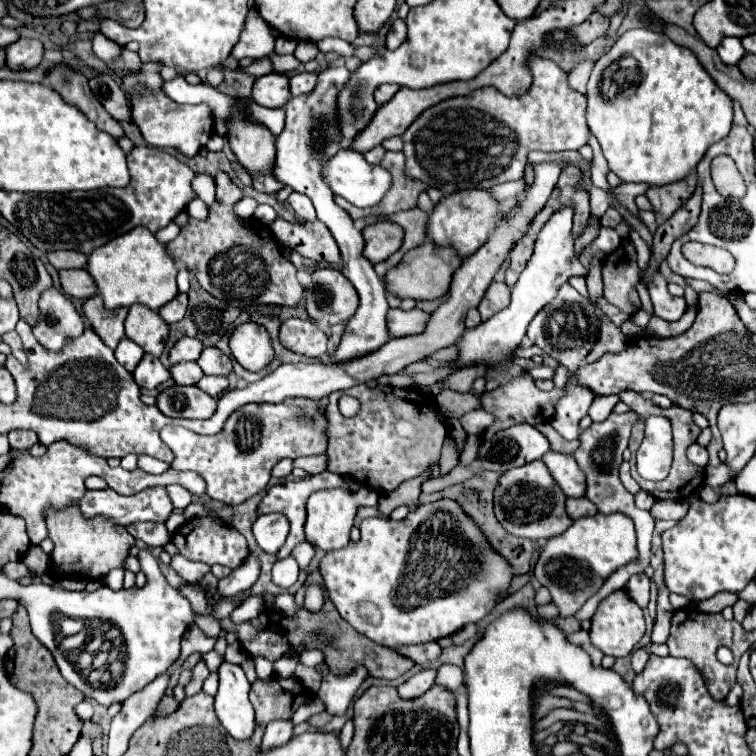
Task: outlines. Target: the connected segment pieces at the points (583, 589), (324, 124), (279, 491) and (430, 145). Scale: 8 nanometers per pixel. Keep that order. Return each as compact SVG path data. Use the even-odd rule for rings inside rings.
M596 514L592 518L578 518L564 534L550 538L542 548L542 554L534 568L534 576L542 586L550 590L552 602L560 608L560 616L566 618L576 614L584 606L584 602L602 588L602 584L610 574L614 574L614 570L634 560L638 560L634 522L626 514Z
M326 68L318 74L318 84L312 92L308 92L306 96L296 96L286 104L286 128L276 138L276 166L274 166L274 176L280 182L284 182L286 186L290 186L300 194L306 194L314 202L318 220L322 220L328 226L342 252L342 274L352 282L352 286L360 296L360 306L356 314L346 322L346 332L342 336L340 346L332 352L332 356L328 356L334 362L344 362L364 356L368 352L378 350L384 342L390 340L390 332L386 328L388 302L384 296L386 294L384 282L374 272L372 262L362 256L362 248L364 248L362 232L354 228L352 218L334 202L334 192L320 176L322 162L326 162L338 150L348 146L346 142L342 144L340 130L338 130L338 116L336 116L336 96L348 78L350 78L348 68Z
M322 472L316 476L304 478L304 480L278 484L278 486L270 488L268 494L264 496L262 514L280 512L280 514L286 514L290 520L290 534L288 534L286 544L280 548L278 558L290 556L292 548L306 540L302 536L302 520L306 520L306 500L314 490L322 490L322 488L344 488L344 490L348 490L342 476L332 474L332 472Z
M534 56L530 60L532 70L532 88L524 96L504 96L496 88L480 88L468 96L448 98L428 110L424 110L412 126L402 134L406 170L414 180L422 180L428 186L438 188L444 196L464 190L464 188L492 188L510 180L524 176L526 156L532 150L542 152L562 152L562 150L580 150L588 142L586 126L586 96L568 86L568 74L548 58Z

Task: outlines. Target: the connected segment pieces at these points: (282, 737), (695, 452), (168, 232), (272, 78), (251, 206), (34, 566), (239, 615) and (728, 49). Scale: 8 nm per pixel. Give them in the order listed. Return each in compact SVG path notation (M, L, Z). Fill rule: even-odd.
M274 720L266 726L264 740L262 740L262 750L270 750L274 746L282 746L292 738L294 724L292 720Z
M692 444L690 448L688 448L688 460L692 462L692 464L696 464L696 466L708 466L708 452L706 452L706 448L702 448L700 444Z
M170 222L166 228L162 228L162 230L156 232L156 238L158 238L162 244L168 244L170 240L174 240L174 238L178 236L178 232L180 232L178 224L176 224L176 222Z
M270 72L254 80L252 100L264 108L280 108L290 100L288 76Z
M242 198L238 204L236 204L236 214L242 216L242 218L250 218L256 210L258 202L254 198Z
M30 546L26 556L22 556L22 562L36 574L40 576L49 569L49 555L42 552L40 546Z
M257 594L250 595L242 605L234 609L231 613L231 620L240 624L244 621L248 621L251 618L255 618L259 615L259 612L262 612L264 607L264 601Z
M726 38L726 40L722 40L722 44L720 44L716 50L718 50L722 62L728 64L728 66L738 66L738 62L740 62L740 60L744 58L744 54L746 54L738 38Z

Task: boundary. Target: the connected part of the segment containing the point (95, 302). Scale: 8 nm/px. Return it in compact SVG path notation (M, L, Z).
M92 296L84 300L84 316L96 330L96 334L102 338L102 342L108 348L116 348L118 342L124 338L124 320L128 314L128 308L118 308L118 310L106 310L102 304L100 296Z

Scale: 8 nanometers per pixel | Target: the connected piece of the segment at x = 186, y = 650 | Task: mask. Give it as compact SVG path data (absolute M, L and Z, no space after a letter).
M196 624L186 632L186 636L184 636L184 640L181 642L181 655L180 658L168 669L169 674L173 674L177 671L182 663L190 656L190 654L194 654L194 652L210 652L212 648L214 648L214 644L216 644L216 640L218 638L210 638L210 636L206 636Z

